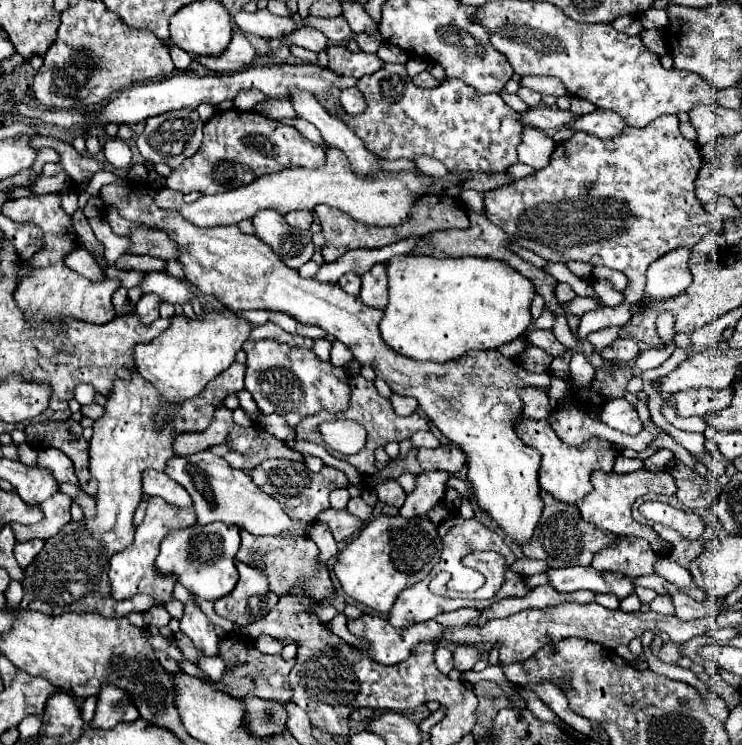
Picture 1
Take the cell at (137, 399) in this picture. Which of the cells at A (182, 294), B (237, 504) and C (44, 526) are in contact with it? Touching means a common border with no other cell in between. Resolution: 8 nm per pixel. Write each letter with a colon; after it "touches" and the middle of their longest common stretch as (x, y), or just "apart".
A: apart
B: touches (166, 462)
C: touches (59, 532)

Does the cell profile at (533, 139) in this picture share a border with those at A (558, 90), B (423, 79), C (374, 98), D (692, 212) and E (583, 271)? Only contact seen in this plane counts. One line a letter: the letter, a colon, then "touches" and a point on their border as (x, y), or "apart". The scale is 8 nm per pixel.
A: apart
B: apart
C: touches (519, 144)
D: touches (549, 160)
E: apart

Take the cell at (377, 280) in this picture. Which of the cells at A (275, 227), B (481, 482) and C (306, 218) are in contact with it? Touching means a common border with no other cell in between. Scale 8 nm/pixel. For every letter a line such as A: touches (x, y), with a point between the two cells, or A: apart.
A: apart
B: touches (368, 306)
C: apart

